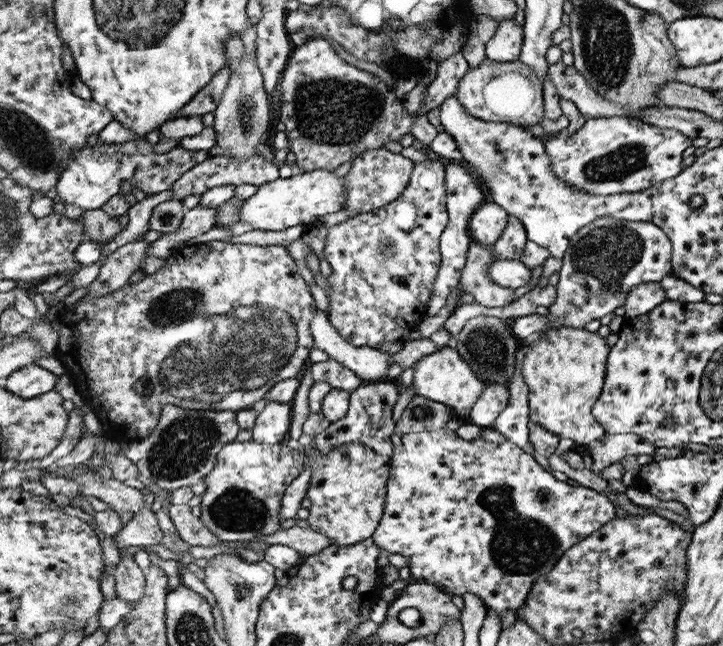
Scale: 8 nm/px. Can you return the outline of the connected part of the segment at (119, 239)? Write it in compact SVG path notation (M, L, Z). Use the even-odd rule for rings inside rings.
M170 189L160 192L160 194L147 195L143 200L135 203L127 212L128 216L130 216L130 224L128 224L128 228L122 230L118 236L115 236L110 242L108 242L110 255L115 253L126 243L142 239L145 232L150 230L149 222L153 215L153 210L160 203L169 201L173 198L174 191Z

